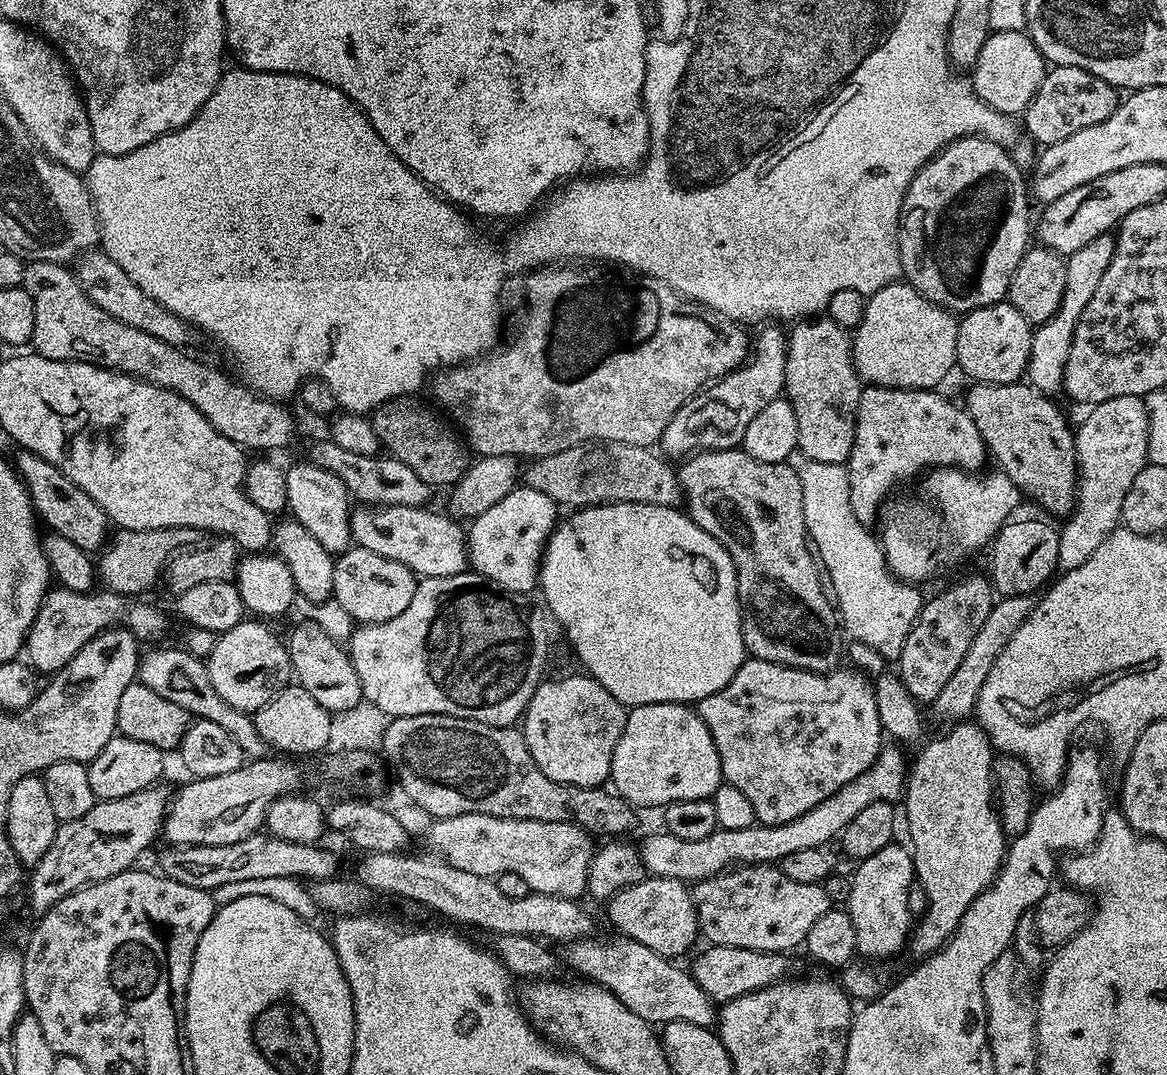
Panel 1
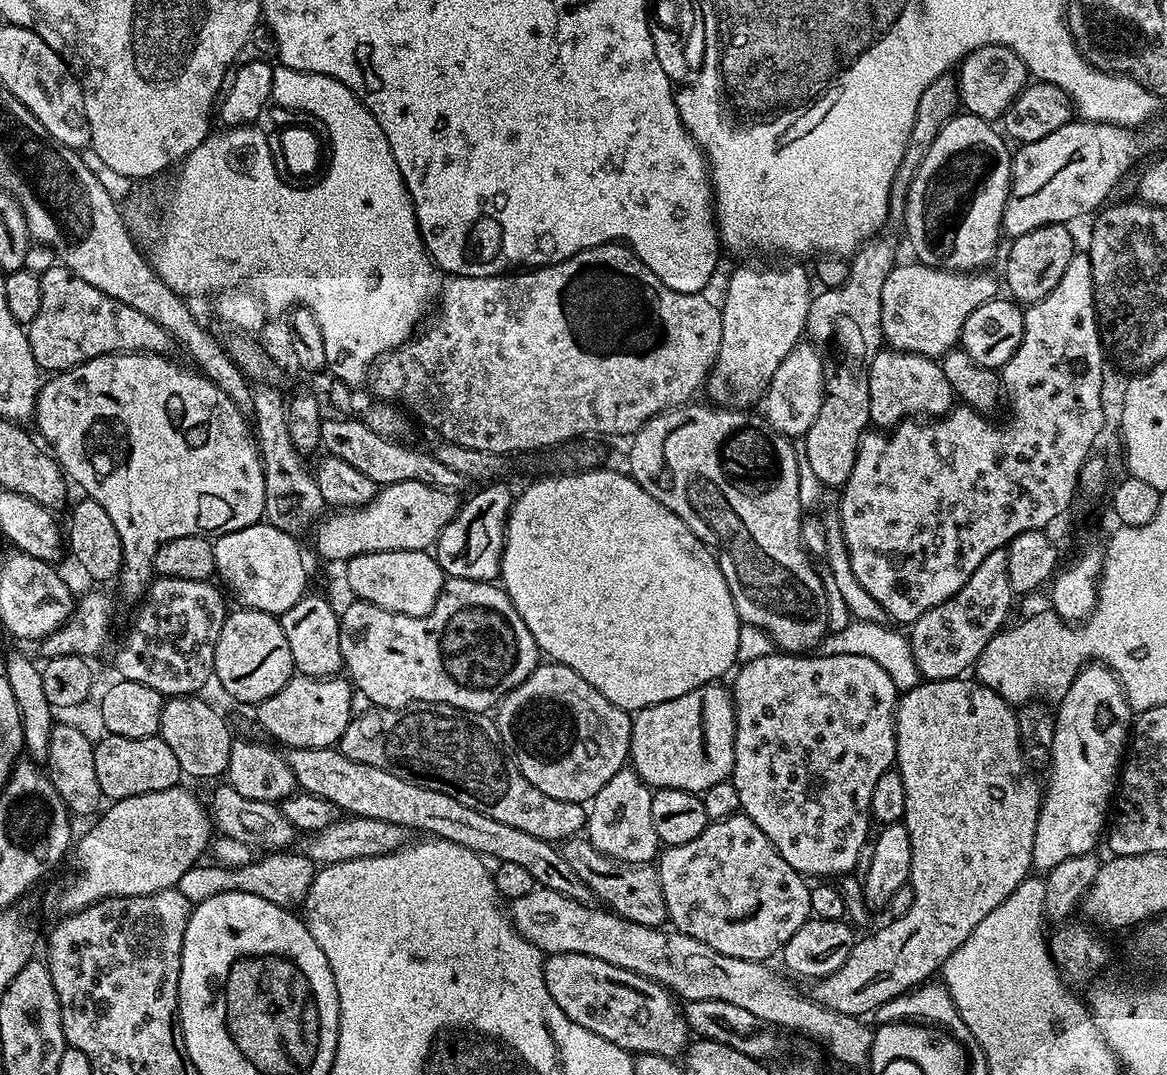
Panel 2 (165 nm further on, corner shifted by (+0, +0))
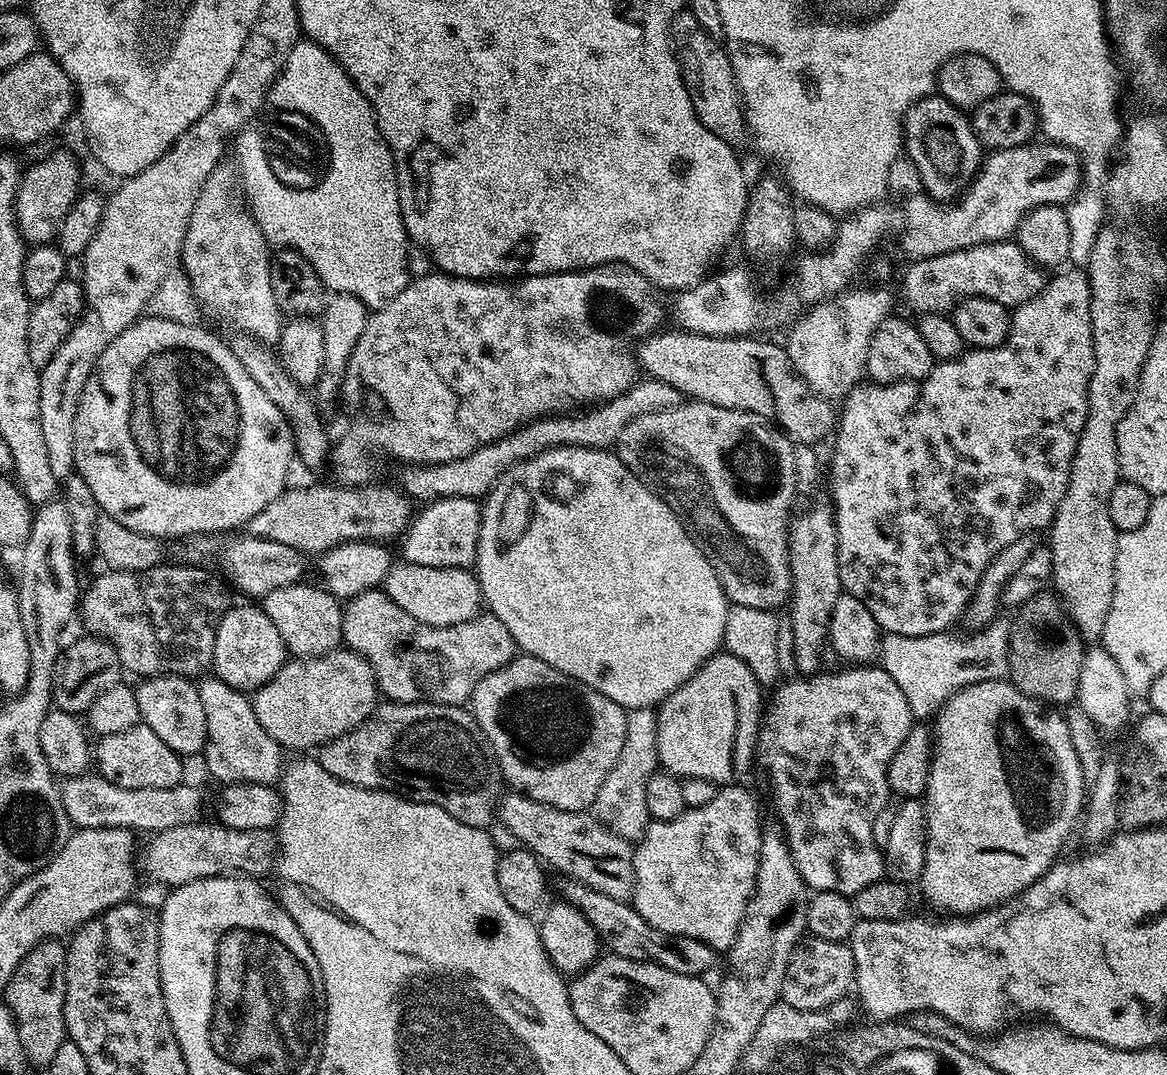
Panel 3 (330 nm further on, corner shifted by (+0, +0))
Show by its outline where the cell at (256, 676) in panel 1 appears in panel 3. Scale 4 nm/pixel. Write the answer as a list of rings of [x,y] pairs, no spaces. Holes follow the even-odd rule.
[[[229,607],[217,626],[217,638],[214,640],[214,654],[211,667],[222,682],[245,694],[255,693],[286,663],[286,649],[274,622],[265,614],[263,607]]]

